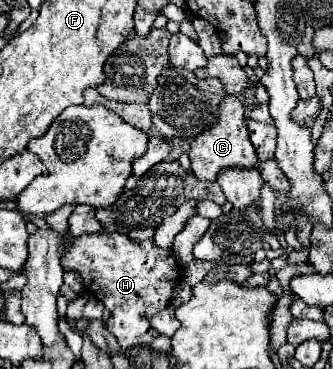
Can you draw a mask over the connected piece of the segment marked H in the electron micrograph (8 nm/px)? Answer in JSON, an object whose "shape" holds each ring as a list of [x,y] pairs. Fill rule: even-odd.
{"shape":[[[84,234],[68,240],[60,260],[64,270],[74,270],[84,280],[84,290],[112,312],[106,322],[122,348],[134,344],[150,344],[158,332],[150,326],[150,318],[164,310],[172,300],[172,290],[180,282],[178,264],[170,248],[156,248],[148,242],[134,242],[126,234]]]}

